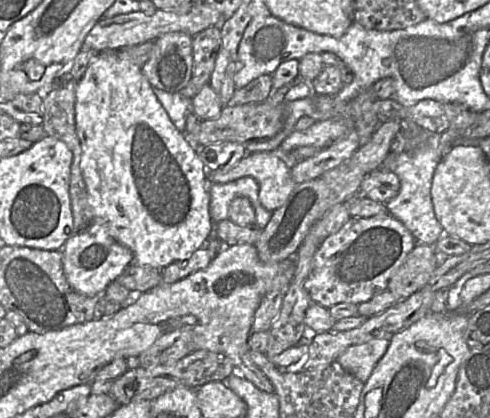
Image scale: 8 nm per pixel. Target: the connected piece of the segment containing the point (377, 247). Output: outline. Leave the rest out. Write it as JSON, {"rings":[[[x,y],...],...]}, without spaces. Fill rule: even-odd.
{"rings":[[[378,214],[370,218],[351,217],[335,233],[328,236],[313,256],[311,273],[305,282],[312,303],[326,308],[339,303],[360,304],[387,290],[389,280],[417,245],[413,234],[391,214]]]}

